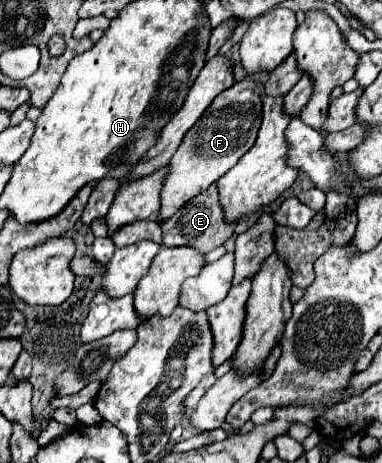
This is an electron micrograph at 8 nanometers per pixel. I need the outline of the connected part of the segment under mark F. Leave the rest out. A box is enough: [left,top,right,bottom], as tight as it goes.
[156,74,268,222]

